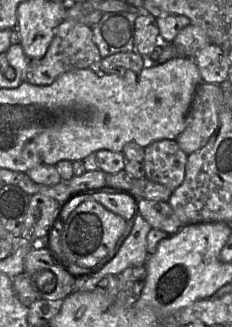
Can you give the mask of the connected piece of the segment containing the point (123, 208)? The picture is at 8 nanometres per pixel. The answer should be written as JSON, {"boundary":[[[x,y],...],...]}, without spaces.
{"boundary":[[[83,192],[72,195],[70,205],[61,213],[63,222],[67,220],[72,211],[83,201],[93,200],[111,212],[121,216],[126,221],[134,219],[137,214],[137,207],[131,194],[117,194],[107,192]]]}

